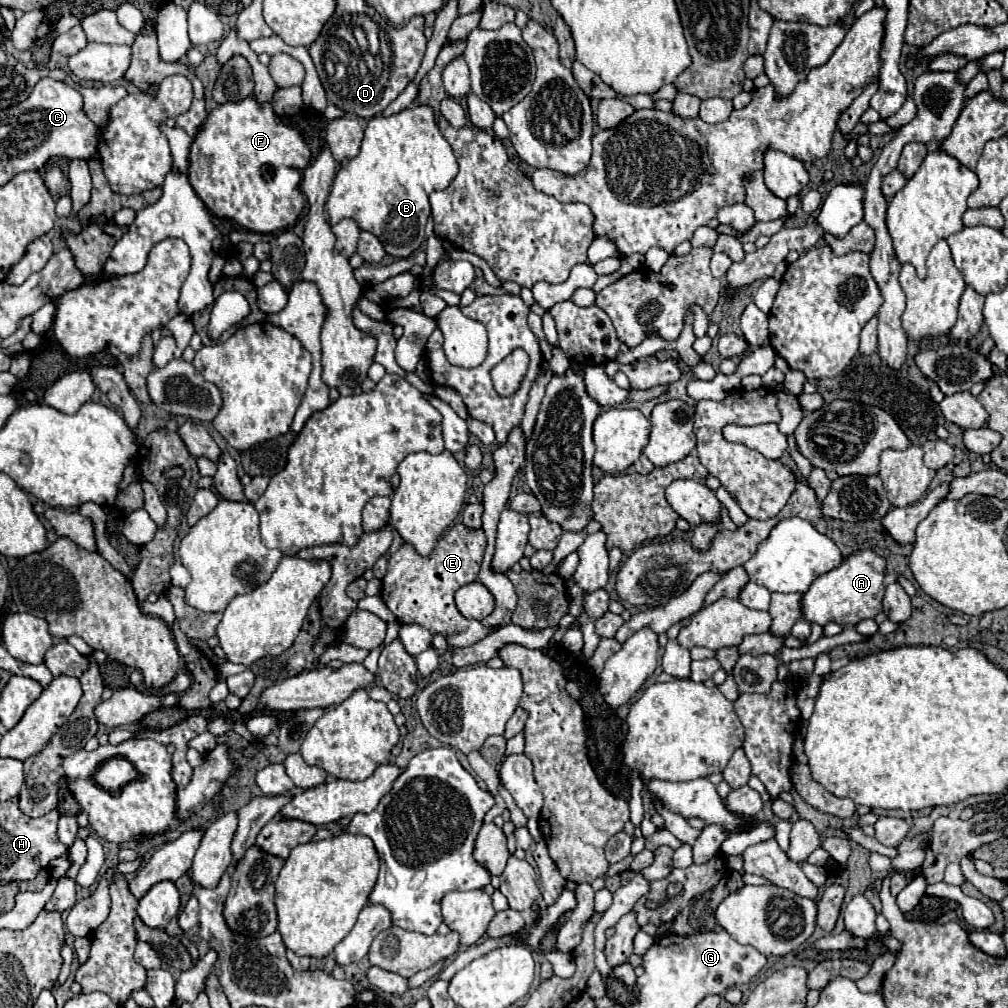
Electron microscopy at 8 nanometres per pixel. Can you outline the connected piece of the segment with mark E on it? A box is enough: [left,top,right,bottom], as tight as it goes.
[381,524,491,648]

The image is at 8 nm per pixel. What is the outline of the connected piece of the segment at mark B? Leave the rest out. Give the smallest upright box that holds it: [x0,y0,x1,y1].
[327,106,455,258]

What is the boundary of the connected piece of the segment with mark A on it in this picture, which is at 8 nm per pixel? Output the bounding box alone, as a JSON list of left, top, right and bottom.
[801,550,885,626]

